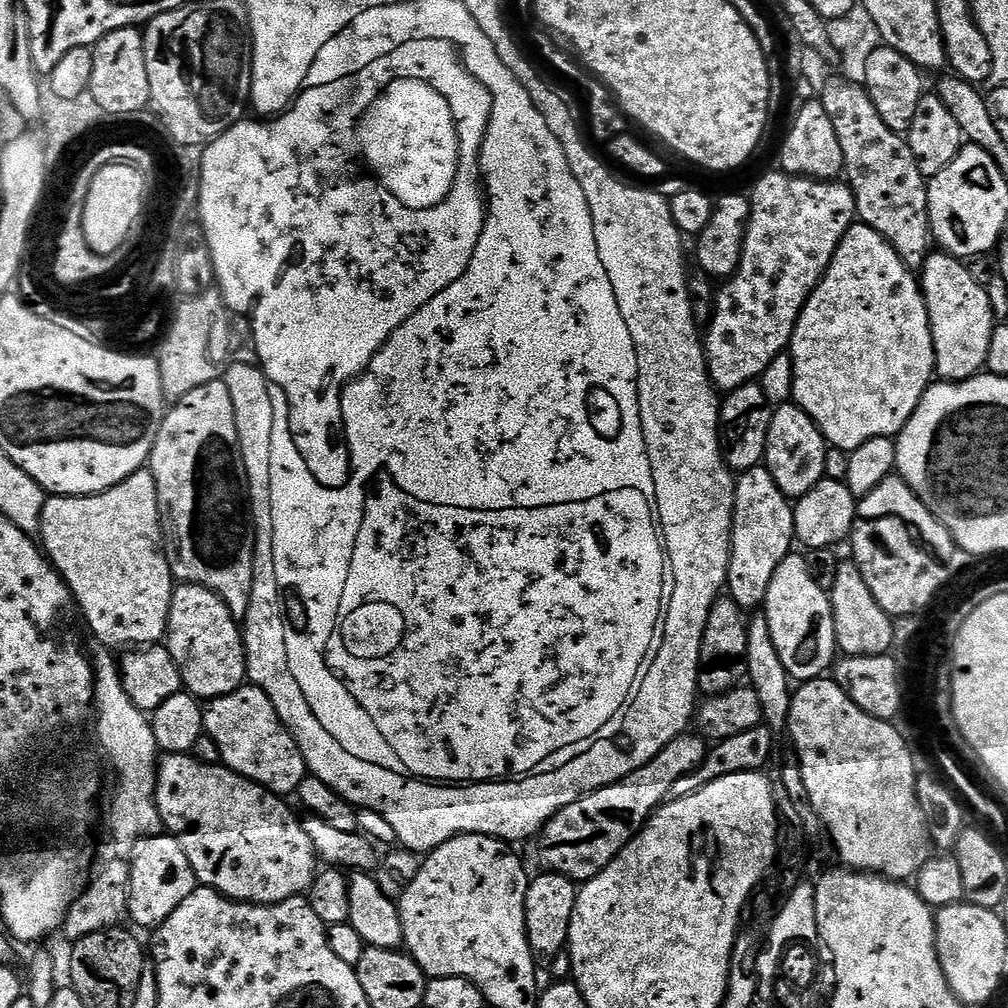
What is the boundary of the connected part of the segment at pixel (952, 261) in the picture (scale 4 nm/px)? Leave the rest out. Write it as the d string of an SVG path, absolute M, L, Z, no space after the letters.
M943 250L929 251L918 273L920 290L924 293L928 321L934 342L935 375L944 382L968 380L985 371L986 353L990 351L990 334L998 323L990 310L987 288L974 282L968 264Z

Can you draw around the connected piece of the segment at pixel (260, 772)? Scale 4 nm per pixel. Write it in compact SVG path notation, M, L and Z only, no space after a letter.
M251 682L245 683L230 694L207 701L203 710L204 731L214 742L223 767L281 798L295 793L306 775L304 759L294 738L278 718L274 702L270 702L261 688Z

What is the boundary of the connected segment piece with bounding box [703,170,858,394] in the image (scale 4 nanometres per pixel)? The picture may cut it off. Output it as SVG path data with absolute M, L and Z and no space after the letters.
M783 170L775 171L766 173L750 191L752 213L744 239L740 271L721 283L724 285L716 296L716 309L703 337L708 373L713 384L724 394L759 381L766 366L770 366L774 358L785 355L805 302L824 279L834 258L834 250L838 250L846 230L850 230L858 220L854 194L847 183L813 180L807 176L789 176Z

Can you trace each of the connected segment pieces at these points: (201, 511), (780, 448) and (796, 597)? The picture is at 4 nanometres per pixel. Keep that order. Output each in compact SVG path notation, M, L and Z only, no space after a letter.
M223 378L206 382L206 386L198 386L198 390L190 390L186 398L175 401L165 411L152 447L150 470L158 486L162 528L170 541L166 551L173 577L186 584L208 588L226 602L232 616L243 618L250 606L252 566L257 555L250 508L246 503L246 484L242 479L242 461L238 455L234 402L230 402L230 390L226 390Z
M796 403L779 405L773 411L770 434L766 438L764 460L784 496L789 498L805 496L819 480L825 479L824 467L828 449L829 445L824 435L820 433L820 427Z
M789 554L774 570L770 590L766 594L762 611L768 616L770 634L778 657L793 681L818 680L833 667L838 656L834 634L832 597L810 574L804 556Z

